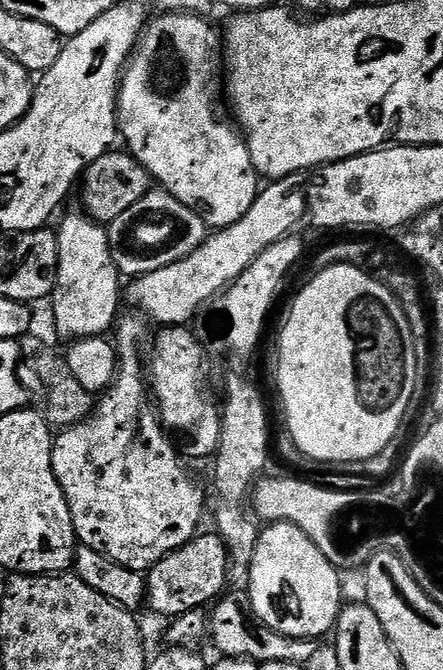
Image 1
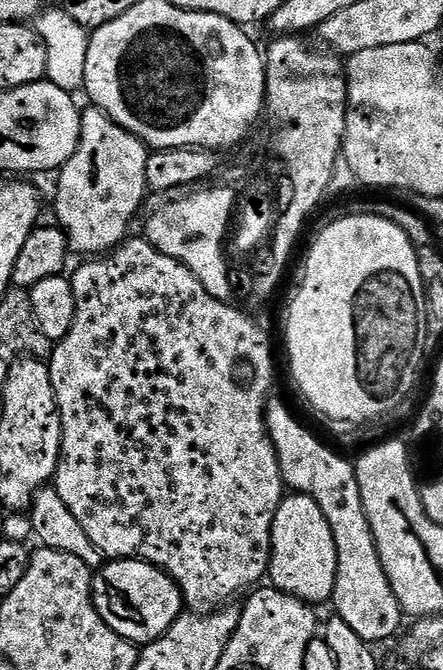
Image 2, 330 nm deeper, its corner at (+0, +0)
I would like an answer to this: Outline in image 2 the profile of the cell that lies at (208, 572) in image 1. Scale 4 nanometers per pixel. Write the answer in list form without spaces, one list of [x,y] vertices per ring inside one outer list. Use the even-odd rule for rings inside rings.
[[[113,559],[92,578],[92,601],[98,614],[122,638],[143,646],[164,636],[185,611],[184,596],[175,580],[145,560]]]

